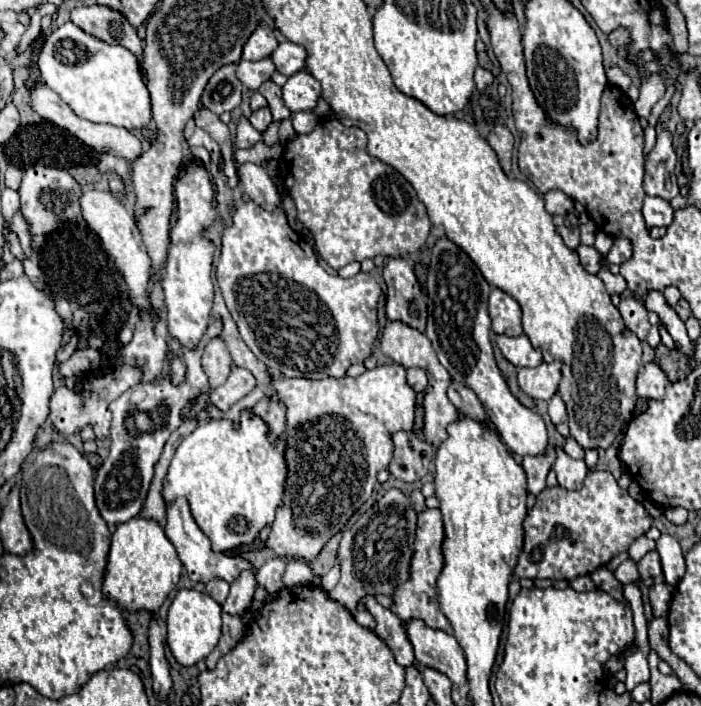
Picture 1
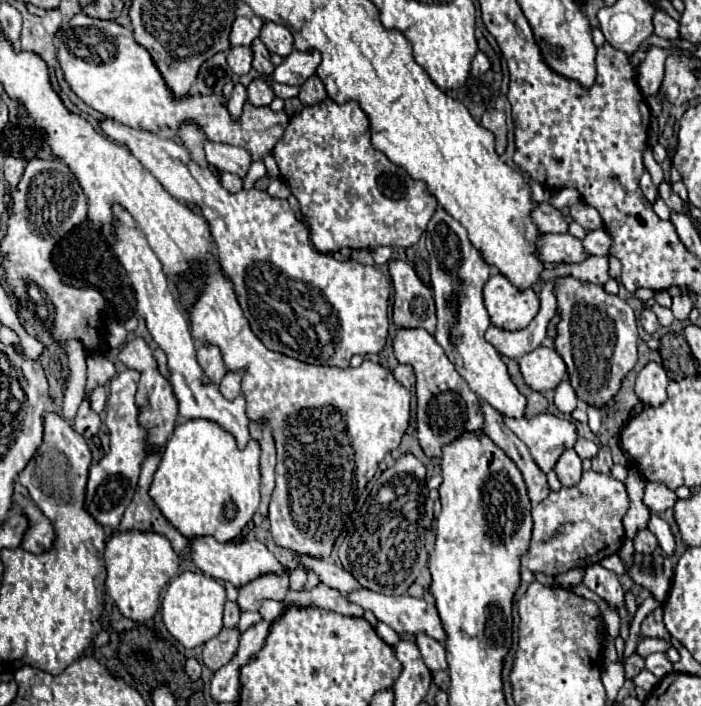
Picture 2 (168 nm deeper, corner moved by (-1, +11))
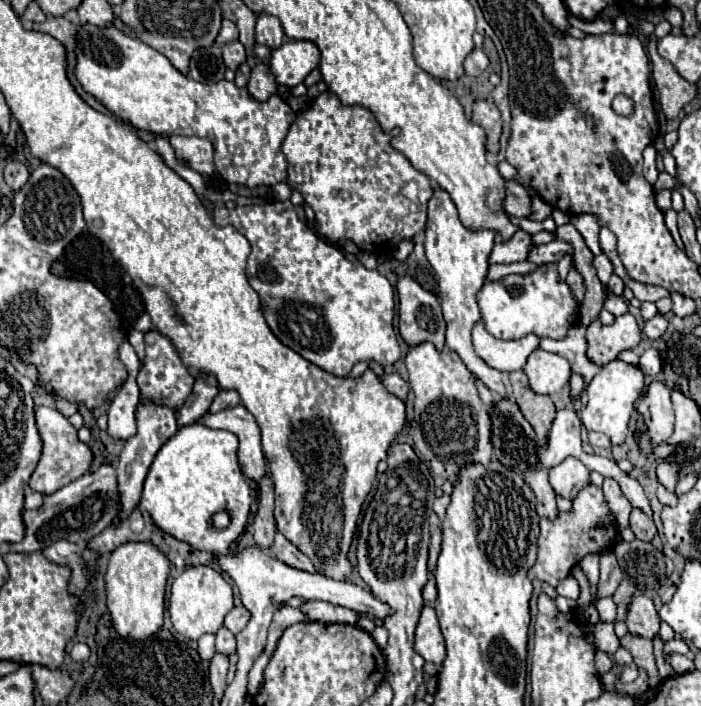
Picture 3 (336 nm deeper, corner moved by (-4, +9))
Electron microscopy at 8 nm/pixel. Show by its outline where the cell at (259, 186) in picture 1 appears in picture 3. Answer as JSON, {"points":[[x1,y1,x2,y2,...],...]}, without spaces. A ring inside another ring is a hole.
{"points":[[170,137,170,145,176,151,176,157,188,161,188,167,202,175,212,175,214,173,214,145,210,139,200,139,200,137]]}

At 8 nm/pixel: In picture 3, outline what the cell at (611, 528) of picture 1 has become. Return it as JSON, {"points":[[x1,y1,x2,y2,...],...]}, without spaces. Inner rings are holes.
{"points":[[588,483,578,497,572,501,570,511,558,511,556,519,540,519,540,537,538,537,538,559,530,569,530,575,556,587,562,579,568,577,570,569,578,565,588,553,606,553,618,541,616,517,612,515,604,493,600,487]]}

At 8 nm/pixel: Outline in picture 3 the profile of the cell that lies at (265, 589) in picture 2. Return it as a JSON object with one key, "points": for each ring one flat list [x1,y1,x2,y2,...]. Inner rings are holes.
{"points":[[234,607,234,609,226,615,224,625,226,625,232,633,238,633,238,631,242,631,242,629,246,627,248,621,250,621,250,611,244,609,244,607]]}

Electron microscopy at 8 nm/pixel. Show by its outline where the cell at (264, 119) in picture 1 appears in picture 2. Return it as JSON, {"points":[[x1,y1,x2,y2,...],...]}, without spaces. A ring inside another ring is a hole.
{"points":[[253,79,247,87,247,95,249,95,249,103,253,103,255,107,263,107,263,105,269,105,275,97,273,89,269,87,269,83,265,79]]}

